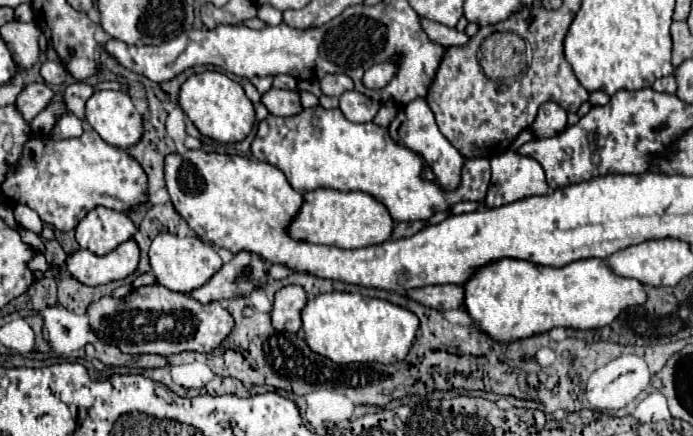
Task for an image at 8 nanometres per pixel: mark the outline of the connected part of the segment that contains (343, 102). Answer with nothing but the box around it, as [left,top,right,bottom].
[340,90,380,122]

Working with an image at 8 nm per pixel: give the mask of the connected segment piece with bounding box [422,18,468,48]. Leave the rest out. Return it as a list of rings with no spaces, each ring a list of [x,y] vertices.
[[[422,20],[422,30],[428,34],[428,38],[432,42],[438,42],[446,48],[450,46],[464,46],[468,42],[468,36],[464,32],[458,32],[454,28],[448,28],[448,26],[442,26],[438,22],[432,22],[432,20]]]

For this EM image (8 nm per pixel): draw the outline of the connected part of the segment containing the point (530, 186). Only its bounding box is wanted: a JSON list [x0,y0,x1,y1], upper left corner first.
[486,150,550,208]

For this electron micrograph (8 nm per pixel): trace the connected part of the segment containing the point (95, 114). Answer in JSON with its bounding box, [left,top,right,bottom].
[86,90,142,148]

